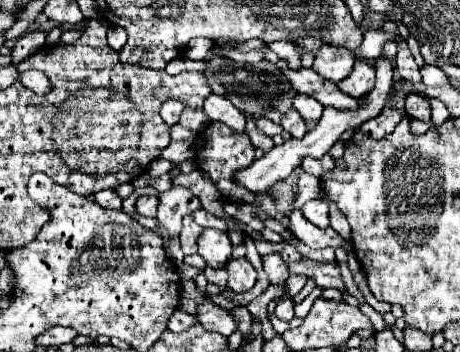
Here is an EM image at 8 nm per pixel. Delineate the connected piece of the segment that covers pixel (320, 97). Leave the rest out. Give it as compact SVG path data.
M284 69L286 79L290 81L292 89L298 93L304 93L308 97L314 97L316 101L320 101L324 107L338 107L338 109L356 109L362 105L360 99L354 99L346 93L340 93L340 89L336 85L332 85L332 81L320 77L316 71L312 69Z

